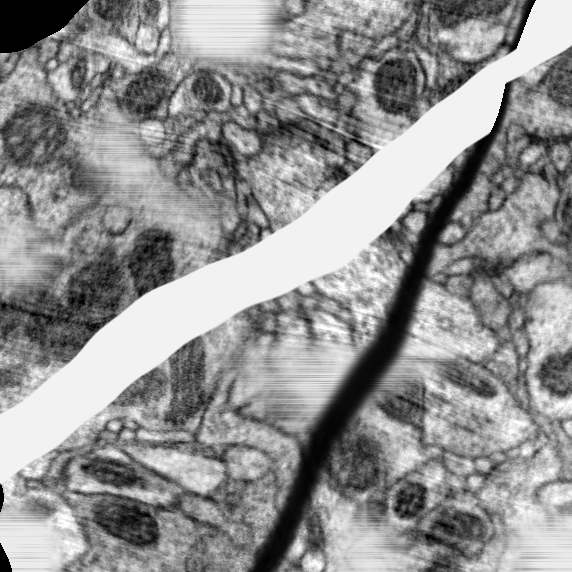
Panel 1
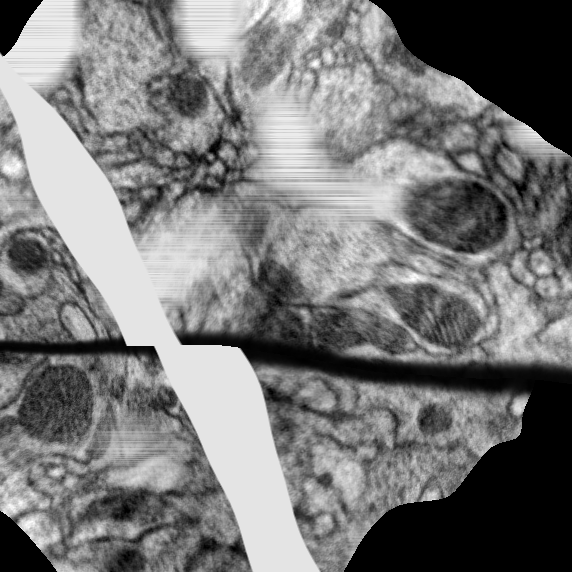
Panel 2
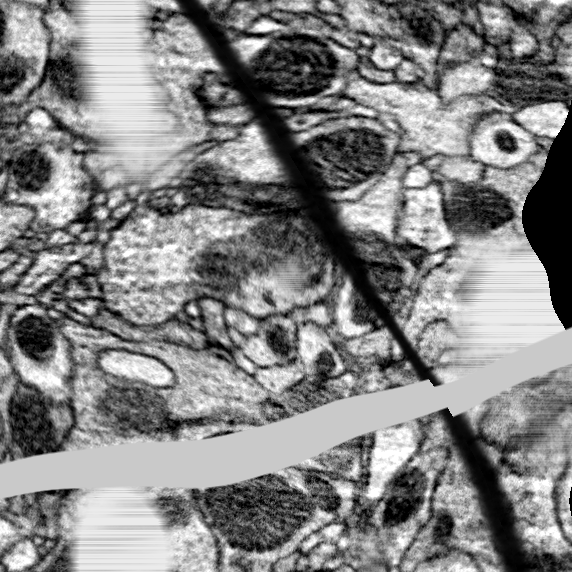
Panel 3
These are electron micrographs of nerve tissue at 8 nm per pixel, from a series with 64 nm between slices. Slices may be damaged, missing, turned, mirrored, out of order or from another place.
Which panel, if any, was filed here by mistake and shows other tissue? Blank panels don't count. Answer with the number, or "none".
none

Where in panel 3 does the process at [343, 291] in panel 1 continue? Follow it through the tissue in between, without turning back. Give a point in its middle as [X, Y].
[153, 261]

